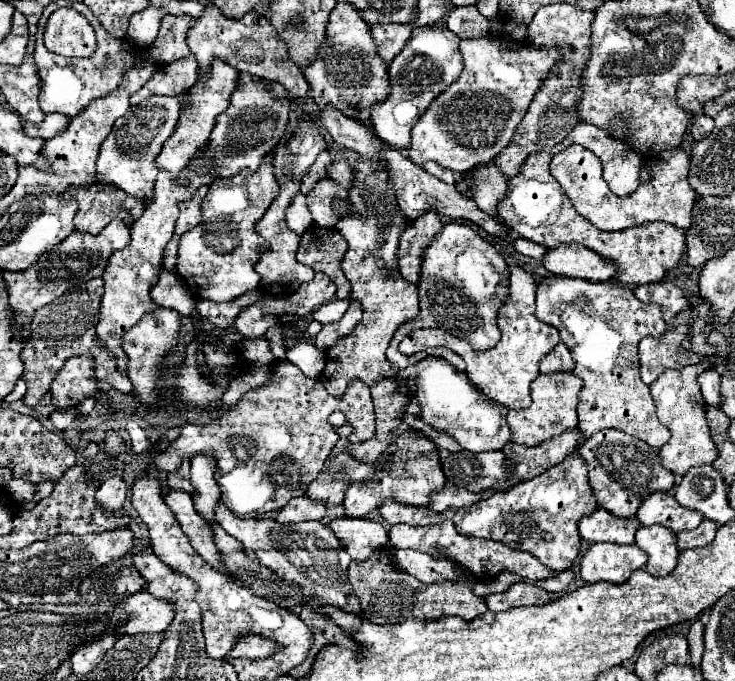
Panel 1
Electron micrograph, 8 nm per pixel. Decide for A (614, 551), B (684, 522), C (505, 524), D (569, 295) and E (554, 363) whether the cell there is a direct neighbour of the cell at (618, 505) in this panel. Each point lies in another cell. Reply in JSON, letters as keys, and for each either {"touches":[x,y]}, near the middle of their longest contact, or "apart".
{"A":"apart","B":{"touches":[648,495]},"C":{"touches":[588,478]},"D":{"touches":[625,433]},"E":"apart"}

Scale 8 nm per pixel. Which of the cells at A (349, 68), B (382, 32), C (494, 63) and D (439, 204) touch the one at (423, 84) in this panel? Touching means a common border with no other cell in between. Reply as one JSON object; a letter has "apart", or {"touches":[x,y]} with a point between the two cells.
{"A":{"touches":[383,100]},"B":{"touches":[403,46]},"C":{"touches":[440,93]},"D":{"touches":[391,147]}}

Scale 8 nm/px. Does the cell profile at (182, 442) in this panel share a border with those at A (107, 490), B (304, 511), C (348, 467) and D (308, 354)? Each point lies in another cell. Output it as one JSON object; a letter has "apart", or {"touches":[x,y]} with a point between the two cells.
{"A":"apart","B":{"touches":[290,499]},"C":{"touches":[323,464]},"D":{"touches":[300,369]}}

